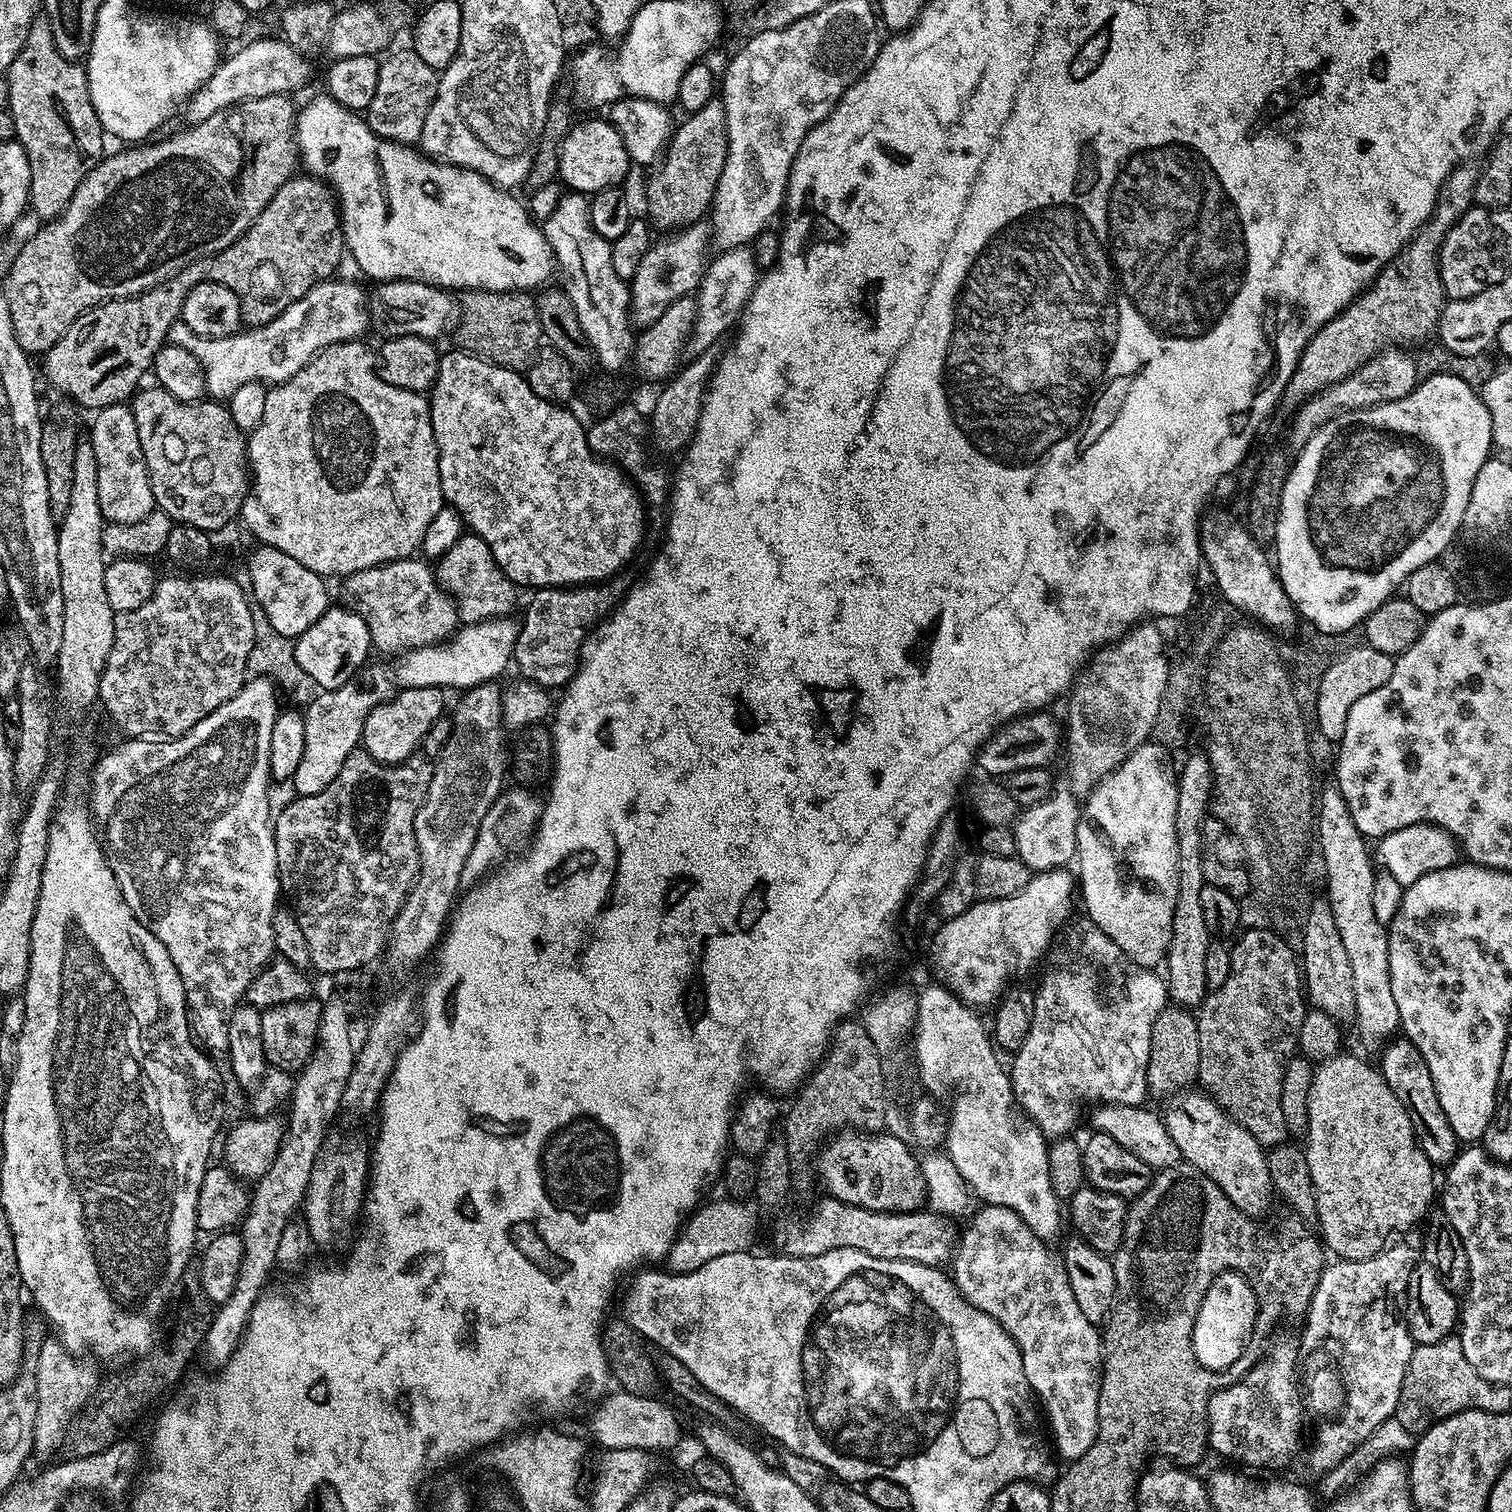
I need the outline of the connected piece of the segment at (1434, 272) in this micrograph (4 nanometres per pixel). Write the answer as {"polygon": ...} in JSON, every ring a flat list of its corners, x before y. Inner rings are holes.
{"polygon":[[1465,158,1450,170,1450,174,1442,182,1438,190,1438,198,1434,202,1431,214,1422,222,1418,231,1412,233,1408,243,1393,260,1389,260,1383,270,1378,273,1370,287,1361,292,1340,315,1330,322,1326,322,1308,340,1308,345,1302,350,1299,362,1296,363,1294,374,1288,379,1284,388,1283,397,1299,406,1305,400,1318,394,1323,388,1344,379,1349,373,1354,372,1365,361,1385,346,1408,346,1411,340,1420,340,1437,331,1440,315,1446,303,1442,278,1439,274,1440,247,1448,231,1459,222,1474,204,1474,186,1478,182,1481,161,1476,158]]}

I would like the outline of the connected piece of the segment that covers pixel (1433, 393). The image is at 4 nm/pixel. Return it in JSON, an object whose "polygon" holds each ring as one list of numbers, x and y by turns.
{"polygon":[[1439,374,1440,376,1432,376,1429,380,1421,379,1417,383,1416,388,1412,393,1406,395,1404,398,1398,398,1397,401,1388,401,1385,404,1374,405,1372,408,1354,409,1352,411,1342,411,1339,415,1328,420,1325,424,1306,442,1304,448,1299,449,1298,455,1300,456,1291,461,1288,469,1288,481,1282,490,1282,506,1280,507,1280,517,1278,518,1278,530,1276,531,1276,538,1274,547,1276,547,1276,556,1274,552,1274,567,1279,575,1282,586,1286,590,1286,594,1292,600,1292,607,1297,613,1300,612,1317,628,1317,633,1320,634,1343,634,1351,632,1357,627,1365,618,1370,615,1374,610,1378,610,1378,606,1382,606,1393,595,1392,588,1399,589,1404,581,1408,579,1410,574,1414,574,1414,570,1418,570,1418,566,1426,566,1433,562,1439,561,1440,556,1452,544,1452,539,1457,539,1460,523,1466,514,1466,506,1470,502,1470,494,1474,486,1474,478,1478,478,1478,470,1482,470,1482,466,1490,458,1488,451,1493,451,1494,445,1492,443,1492,427,1490,426,1490,414,1486,410,1483,400,1480,398,1480,393,1477,389,1472,388,1462,378,1451,374]]}

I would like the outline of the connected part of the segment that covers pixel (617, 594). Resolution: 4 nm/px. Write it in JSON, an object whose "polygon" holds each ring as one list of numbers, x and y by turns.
{"polygon":[[613,578,595,586,535,589,516,634,514,664,520,667,519,675,548,690,567,685,581,667,582,653,590,633,624,598,625,585,618,581]]}

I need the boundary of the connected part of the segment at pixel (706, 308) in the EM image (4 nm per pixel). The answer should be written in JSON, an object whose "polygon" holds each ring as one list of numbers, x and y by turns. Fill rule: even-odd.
{"polygon":[[751,247,725,248,709,259,704,277,700,279,700,286,695,293,696,322,692,337,688,340,687,351,692,356,697,356,709,351,719,336,724,336,728,331,733,331,734,325,744,314,744,307,756,289,758,269,756,267,756,253]]}

